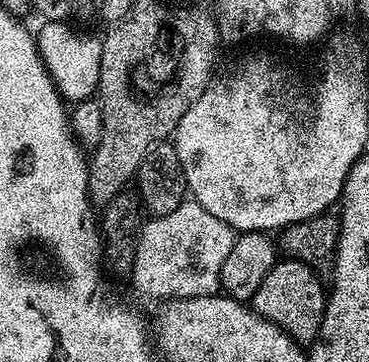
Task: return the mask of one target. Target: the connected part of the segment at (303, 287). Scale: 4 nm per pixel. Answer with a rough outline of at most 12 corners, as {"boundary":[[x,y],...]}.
{"boundary":[[284,258],[249,300],[252,311],[314,343],[327,308],[325,283]]}

